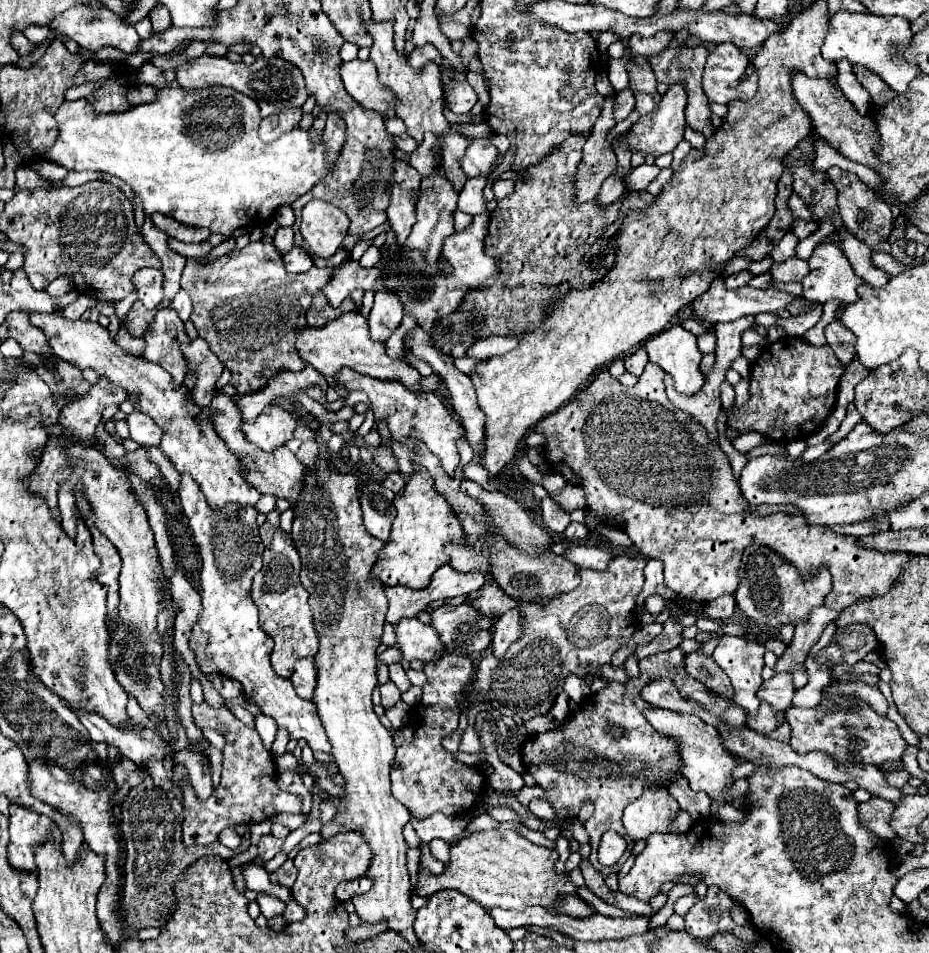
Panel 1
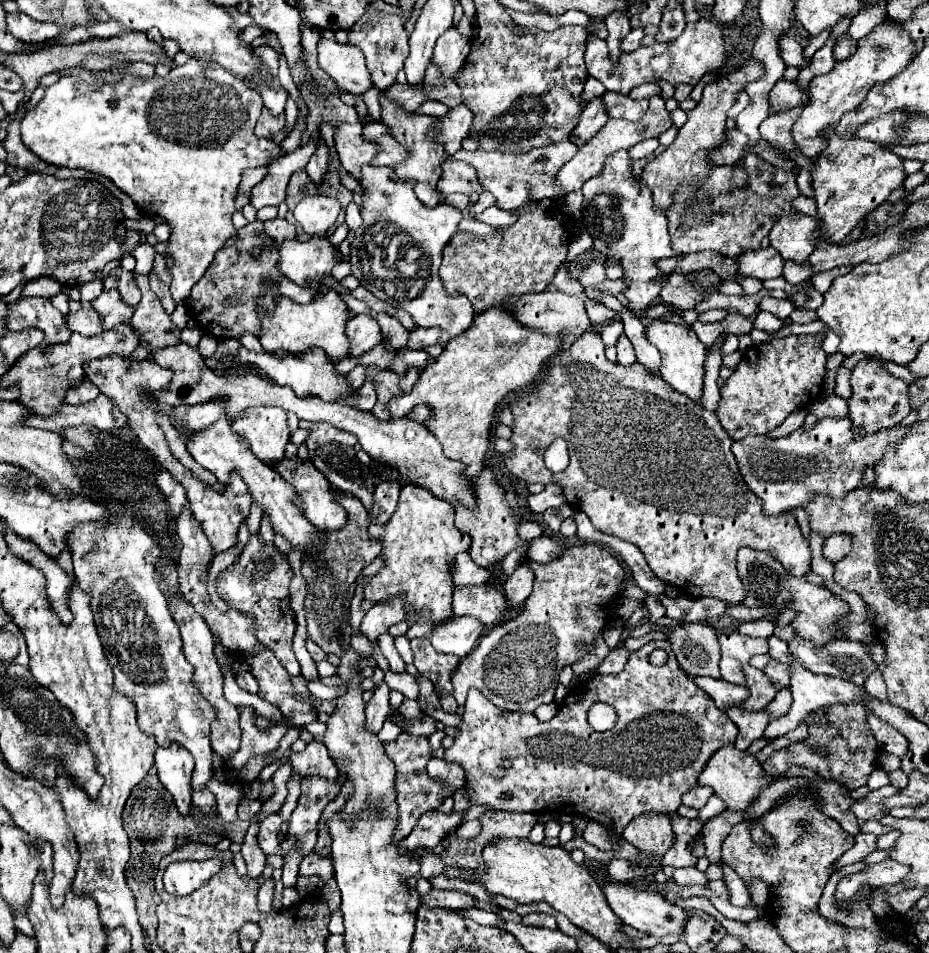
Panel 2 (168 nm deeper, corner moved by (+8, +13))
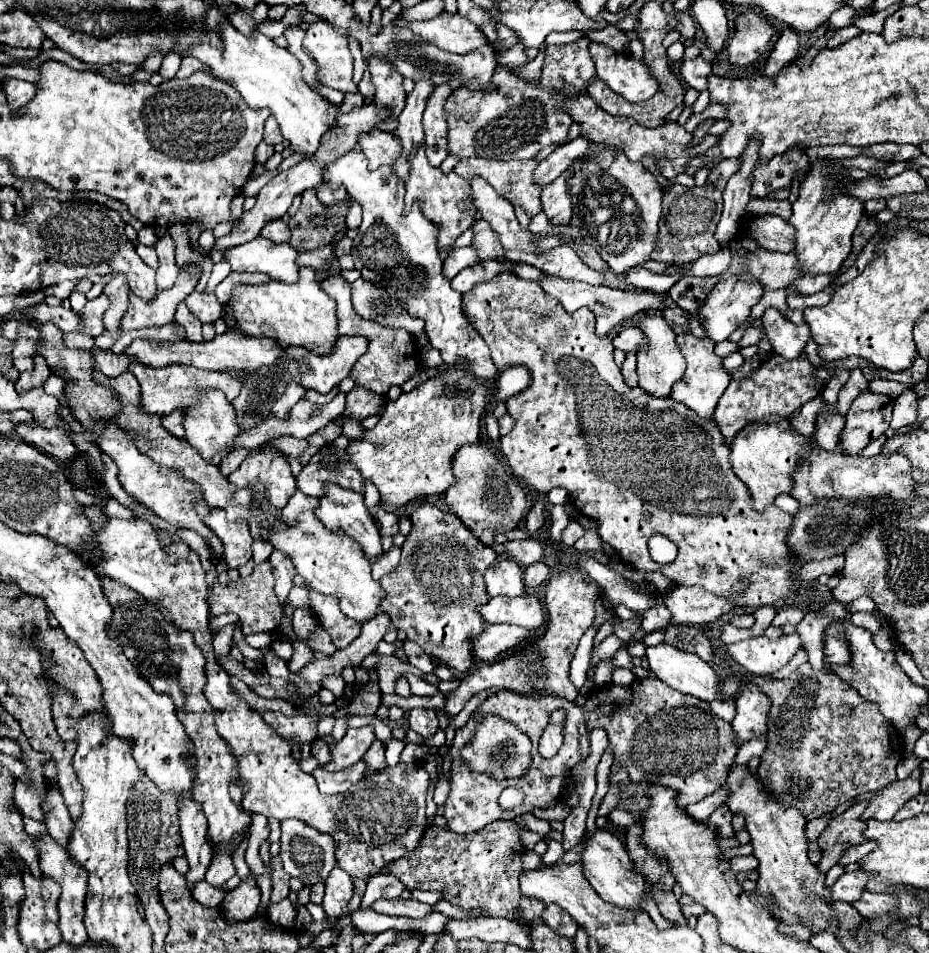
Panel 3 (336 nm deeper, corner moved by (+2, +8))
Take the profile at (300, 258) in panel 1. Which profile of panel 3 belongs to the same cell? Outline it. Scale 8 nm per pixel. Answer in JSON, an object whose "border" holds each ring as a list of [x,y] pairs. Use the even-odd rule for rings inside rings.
{"border":[[[278,219],[278,221],[270,221],[270,225],[266,225],[262,229],[262,237],[274,241],[274,243],[284,243],[284,241],[290,241],[290,229],[288,225]]]}

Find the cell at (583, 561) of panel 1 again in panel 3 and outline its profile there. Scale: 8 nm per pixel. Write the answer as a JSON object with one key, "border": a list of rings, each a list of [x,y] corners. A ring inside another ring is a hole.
{"border":[[[522,539],[522,541],[506,541],[504,543],[508,557],[518,561],[522,567],[528,567],[532,563],[542,561],[544,557],[544,547],[536,539]]]}

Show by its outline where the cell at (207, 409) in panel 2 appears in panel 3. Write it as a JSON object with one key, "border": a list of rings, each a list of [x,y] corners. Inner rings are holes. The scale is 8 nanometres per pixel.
{"border":[[[178,409],[178,411],[162,417],[162,425],[164,425],[172,435],[176,435],[176,437],[180,437],[180,439],[184,437],[184,427],[182,427],[182,423],[184,423],[184,409]]]}

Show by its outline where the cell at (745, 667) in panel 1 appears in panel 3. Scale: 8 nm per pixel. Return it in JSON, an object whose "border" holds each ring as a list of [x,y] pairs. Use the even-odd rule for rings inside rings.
{"border":[[[798,633],[784,635],[778,641],[768,641],[764,635],[740,641],[728,647],[730,657],[754,675],[770,675],[782,669],[802,647]]]}

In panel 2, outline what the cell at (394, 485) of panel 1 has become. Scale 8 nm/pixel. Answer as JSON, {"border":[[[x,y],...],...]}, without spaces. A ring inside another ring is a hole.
{"border":[[[380,482],[374,490],[374,506],[370,510],[370,520],[374,524],[386,524],[396,510],[400,486],[396,482]]]}

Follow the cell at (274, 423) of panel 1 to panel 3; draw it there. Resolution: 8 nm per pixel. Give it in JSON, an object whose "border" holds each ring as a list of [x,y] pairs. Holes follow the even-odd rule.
{"border":[[[272,441],[252,449],[242,465],[228,477],[238,489],[252,487],[256,481],[266,485],[266,497],[276,507],[284,507],[296,491],[296,479],[290,471],[288,457],[272,447]]]}

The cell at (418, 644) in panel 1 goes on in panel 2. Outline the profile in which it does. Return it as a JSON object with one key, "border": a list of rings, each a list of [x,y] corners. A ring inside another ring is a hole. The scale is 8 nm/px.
{"border":[[[460,616],[460,618],[452,618],[444,624],[438,624],[432,630],[430,642],[438,652],[456,654],[456,656],[464,658],[474,650],[474,646],[482,638],[484,630],[486,630],[486,626],[480,624],[476,618]]]}

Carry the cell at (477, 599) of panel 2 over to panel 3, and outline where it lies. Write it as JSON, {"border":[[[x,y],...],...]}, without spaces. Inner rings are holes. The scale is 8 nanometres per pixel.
{"border":[[[492,597],[486,605],[478,607],[478,613],[488,623],[508,623],[526,629],[536,629],[544,621],[544,611],[538,597]]]}

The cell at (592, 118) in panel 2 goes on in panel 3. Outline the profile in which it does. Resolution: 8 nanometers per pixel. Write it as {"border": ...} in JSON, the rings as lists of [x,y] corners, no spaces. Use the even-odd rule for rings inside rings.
{"border":[[[578,135],[576,139],[568,141],[566,145],[552,151],[534,171],[534,179],[542,181],[542,185],[548,185],[554,181],[562,171],[566,171],[578,157],[584,157],[586,149],[592,145],[592,141],[586,135]]]}

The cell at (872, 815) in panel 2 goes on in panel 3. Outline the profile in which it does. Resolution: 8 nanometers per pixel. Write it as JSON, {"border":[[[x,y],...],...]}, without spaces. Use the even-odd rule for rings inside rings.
{"border":[[[860,801],[856,803],[854,807],[846,809],[844,813],[840,813],[838,817],[832,819],[832,823],[824,829],[824,833],[820,835],[820,845],[828,845],[828,843],[852,843],[852,845],[858,845],[858,843],[866,843],[866,835],[864,835],[864,829],[866,829],[866,821],[860,819],[860,815],[864,813],[864,809],[868,807],[870,801]]]}

